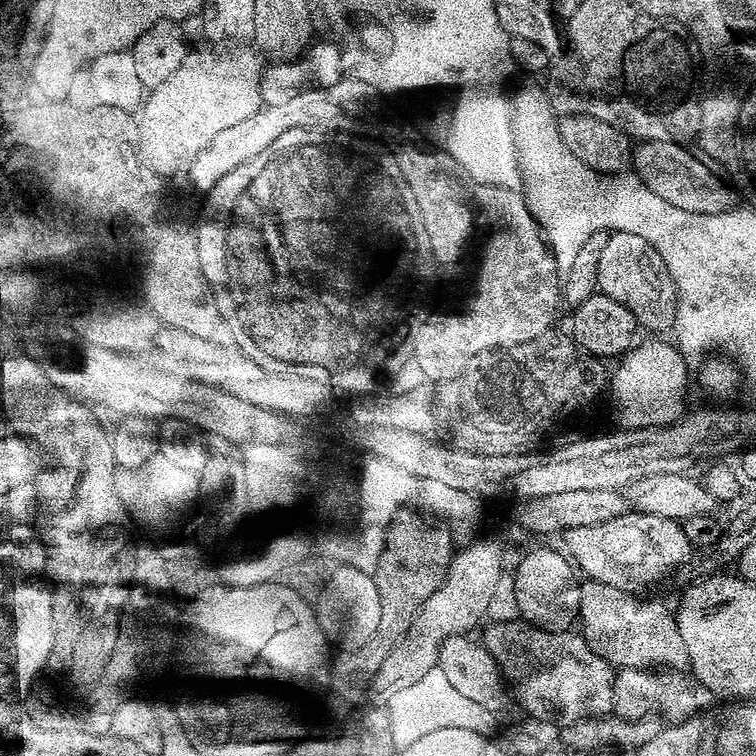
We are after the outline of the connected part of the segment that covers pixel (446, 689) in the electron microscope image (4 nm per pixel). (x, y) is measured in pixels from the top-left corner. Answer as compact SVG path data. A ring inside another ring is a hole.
M439 670L426 674L418 682L413 682L407 690L394 694L388 709L390 714L394 714L394 742L397 748L405 748L410 746L410 742L418 742L418 738L430 734L430 730L469 728L478 734L488 736L495 730L498 720L497 713L486 710L480 703L461 695Z

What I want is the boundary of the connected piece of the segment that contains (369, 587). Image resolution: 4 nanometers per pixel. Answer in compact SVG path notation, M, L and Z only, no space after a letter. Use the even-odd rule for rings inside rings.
M347 566L333 567L322 591L320 605L317 603L314 611L320 628L333 645L341 644L341 649L347 650L362 646L374 638L374 629L382 618L382 601L378 598L376 578L371 571Z

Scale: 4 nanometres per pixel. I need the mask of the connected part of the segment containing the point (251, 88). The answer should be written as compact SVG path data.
M249 46L241 52L219 52L216 48L200 48L189 51L186 62L178 66L178 70L162 86L151 89L139 109L140 121L140 156L154 174L171 178L175 172L183 173L191 164L192 159L210 142L221 130L235 126L238 122L250 118L250 114L257 112L262 107L260 98L260 83L266 67L266 60L255 47Z

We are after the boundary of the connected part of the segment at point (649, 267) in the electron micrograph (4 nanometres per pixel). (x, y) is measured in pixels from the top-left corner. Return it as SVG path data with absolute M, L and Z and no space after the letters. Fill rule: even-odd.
M625 232L611 233L606 242L606 247L598 258L598 282L597 289L603 295L614 298L614 302L622 302L630 314L634 314L637 325L641 329L649 328L649 333L664 334L671 329L676 313L676 287L670 278L670 270L666 270L666 262L662 262L662 254L646 242L646 238L638 238L638 234L626 234Z

